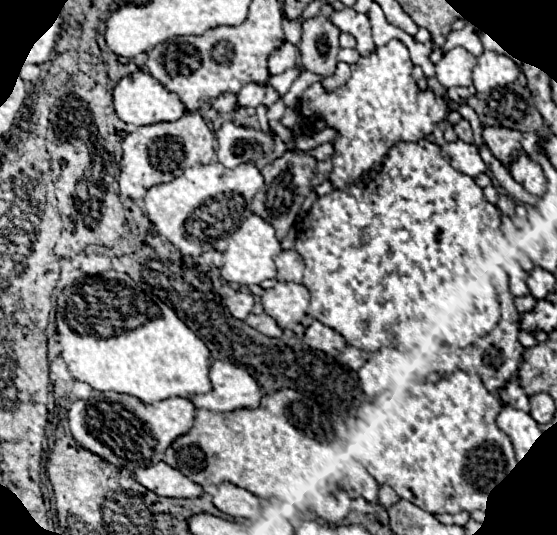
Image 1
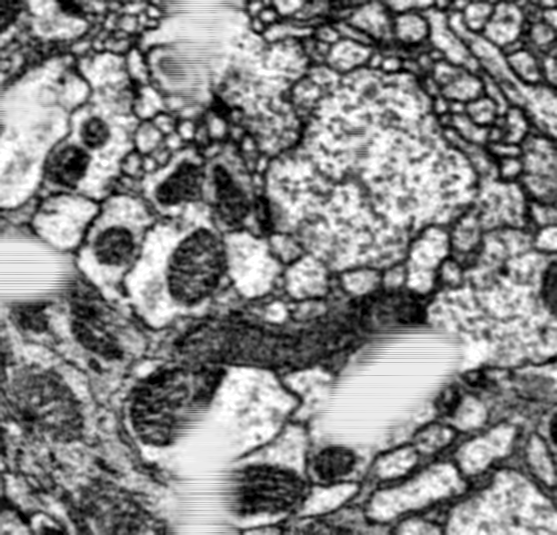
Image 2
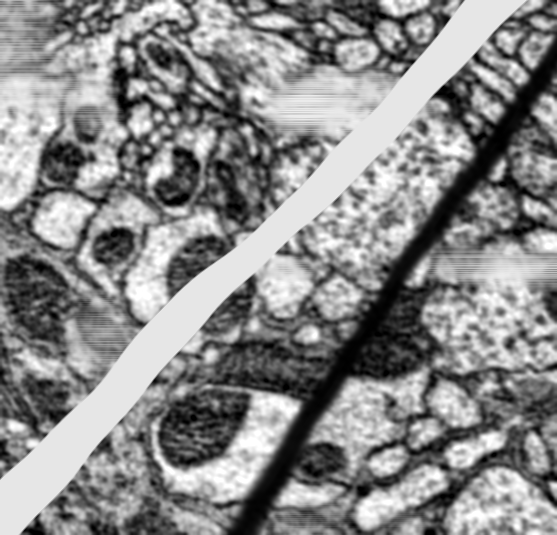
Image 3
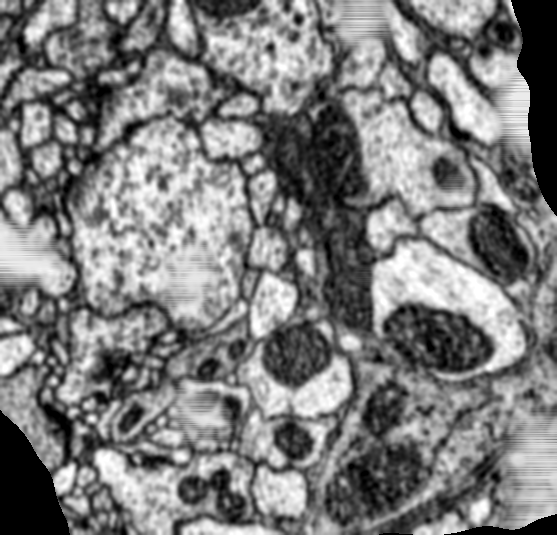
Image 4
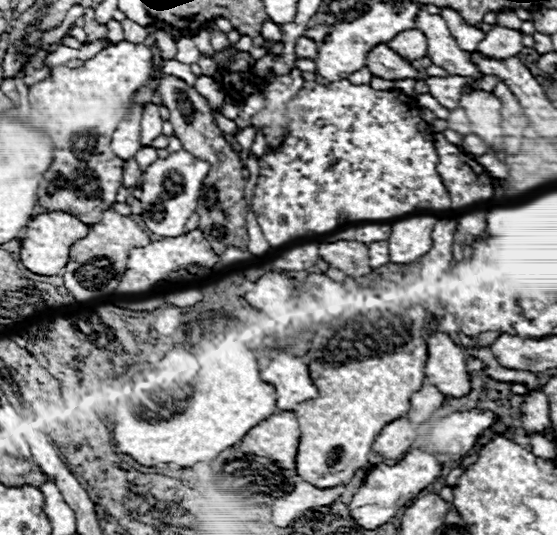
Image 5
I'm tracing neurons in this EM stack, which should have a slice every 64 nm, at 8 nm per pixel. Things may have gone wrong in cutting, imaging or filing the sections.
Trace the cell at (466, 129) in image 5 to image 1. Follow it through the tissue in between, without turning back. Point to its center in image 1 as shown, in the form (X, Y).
(541, 284)

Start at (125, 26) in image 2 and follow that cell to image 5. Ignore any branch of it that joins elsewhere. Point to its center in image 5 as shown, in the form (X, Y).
(133, 32)

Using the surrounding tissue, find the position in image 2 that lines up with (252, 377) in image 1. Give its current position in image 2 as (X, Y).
(330, 361)

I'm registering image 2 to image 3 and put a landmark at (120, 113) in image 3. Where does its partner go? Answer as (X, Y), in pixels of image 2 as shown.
(127, 122)

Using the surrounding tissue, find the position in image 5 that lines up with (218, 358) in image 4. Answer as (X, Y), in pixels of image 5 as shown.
(220, 210)

